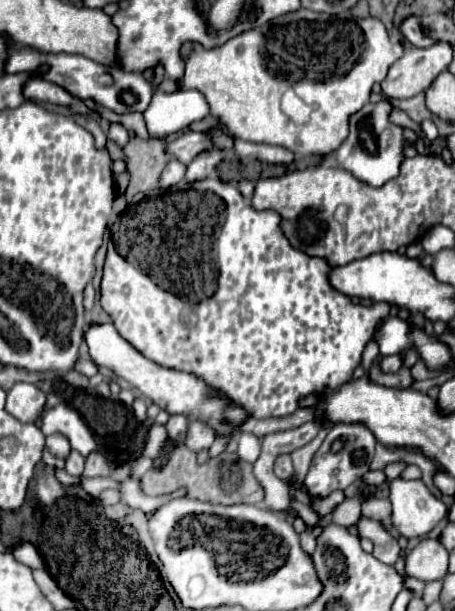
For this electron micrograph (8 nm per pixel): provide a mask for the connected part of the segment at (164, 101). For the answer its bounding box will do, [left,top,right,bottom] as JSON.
[143,90,208,137]

